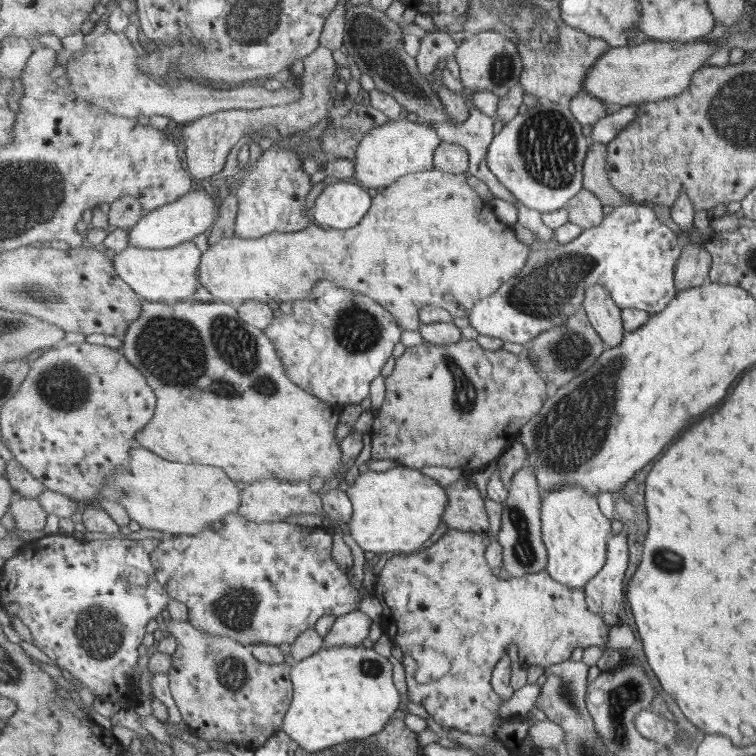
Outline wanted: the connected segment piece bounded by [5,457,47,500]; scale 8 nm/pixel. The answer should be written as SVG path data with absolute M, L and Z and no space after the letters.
M14 457L6 462L5 476L11 484L11 490L23 499L39 499L47 489L43 481L27 471Z

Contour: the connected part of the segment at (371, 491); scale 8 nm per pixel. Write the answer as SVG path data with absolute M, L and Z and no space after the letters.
M397 465L384 472L369 471L359 474L351 487L345 487L353 506L353 515L347 523L350 535L367 556L388 552L412 553L422 548L423 544L433 536L441 523L441 516L447 506L447 494L444 487L422 470Z

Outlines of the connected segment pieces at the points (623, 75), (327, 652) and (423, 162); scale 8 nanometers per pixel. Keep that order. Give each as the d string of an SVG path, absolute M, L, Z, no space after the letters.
M647 41L631 48L627 47L613 47L608 50L608 53L589 69L588 77L584 78L584 93L589 93L599 100L603 100L605 104L614 107L626 107L631 105L638 105L642 102L657 102L663 99L670 98L679 93L684 93L691 85L691 79L695 75L697 69L701 65L707 64L707 56L710 56L714 50L718 48L715 42L660 42Z
M363 645L324 646L313 656L294 662L292 681L293 702L282 730L307 752L323 752L347 740L376 736L405 701L394 682L393 663Z
M401 117L391 120L361 139L355 156L355 180L367 188L388 187L399 178L419 171L433 170L436 150L439 149L441 136L429 124L420 121L410 122Z

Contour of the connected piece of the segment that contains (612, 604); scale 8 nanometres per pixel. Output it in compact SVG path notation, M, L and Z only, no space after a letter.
M626 528L610 537L604 569L585 586L589 610L599 613L610 626L617 626L617 622L627 614L623 590L627 586L625 574L629 564L630 548Z

